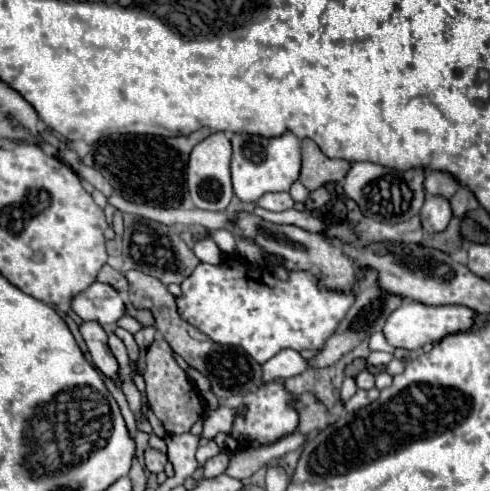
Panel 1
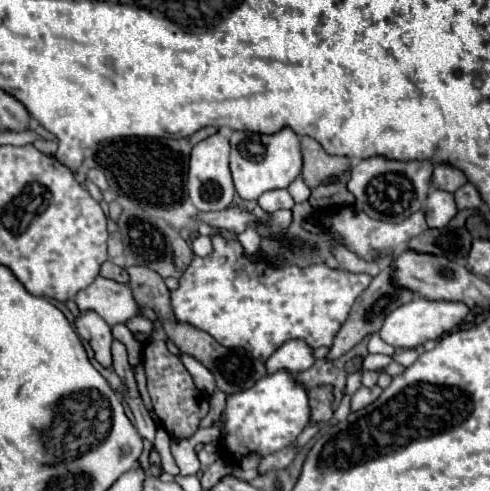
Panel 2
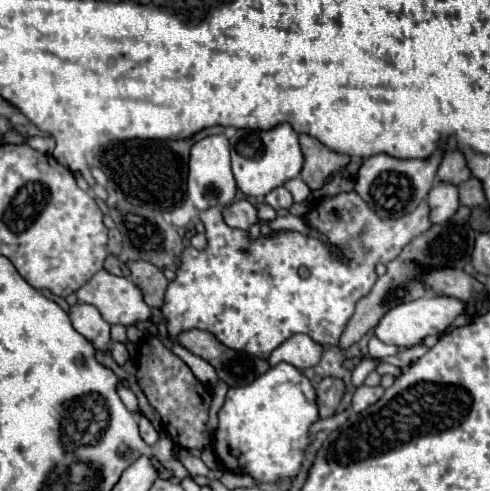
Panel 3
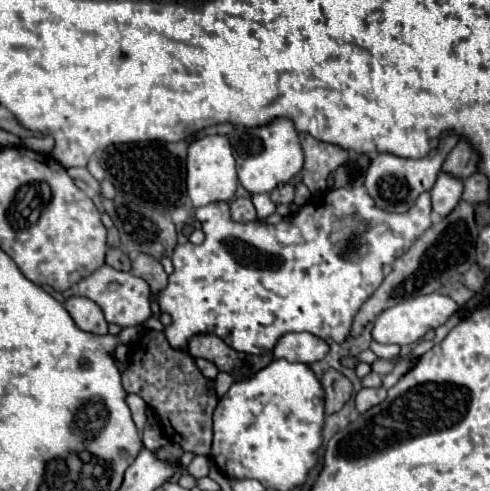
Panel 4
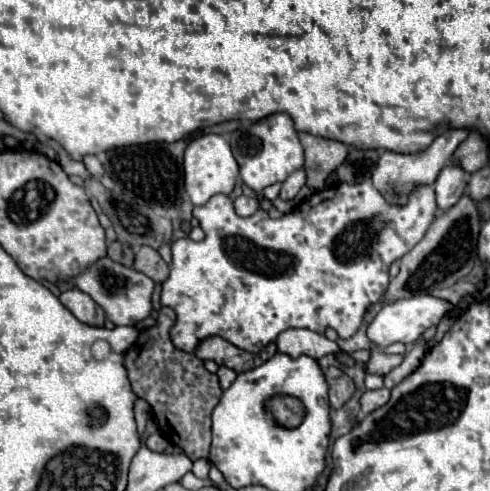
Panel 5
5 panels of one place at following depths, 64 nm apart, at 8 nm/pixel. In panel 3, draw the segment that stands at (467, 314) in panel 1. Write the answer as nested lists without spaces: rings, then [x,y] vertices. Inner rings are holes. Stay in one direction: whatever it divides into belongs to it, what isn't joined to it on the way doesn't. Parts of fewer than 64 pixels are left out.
[[[426,294],[418,300],[412,302],[404,302],[396,308],[392,308],[376,326],[376,336],[386,342],[386,344],[394,344],[398,348],[410,348],[416,344],[422,344],[422,340],[426,336],[440,336],[444,334],[444,330],[456,320],[456,316],[460,316],[464,312],[464,304],[456,298],[448,298],[448,296],[436,296],[436,294]]]

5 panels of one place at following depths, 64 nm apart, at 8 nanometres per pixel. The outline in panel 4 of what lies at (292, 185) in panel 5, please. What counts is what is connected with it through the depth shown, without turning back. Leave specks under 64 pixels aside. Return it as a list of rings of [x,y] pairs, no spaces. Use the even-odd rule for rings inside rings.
[[[288,182],[276,190],[270,192],[270,198],[274,204],[292,204],[292,198],[294,198],[294,184]]]

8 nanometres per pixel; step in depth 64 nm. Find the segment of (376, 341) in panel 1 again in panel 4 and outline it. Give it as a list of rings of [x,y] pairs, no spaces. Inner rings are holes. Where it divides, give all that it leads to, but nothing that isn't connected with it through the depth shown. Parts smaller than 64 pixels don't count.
[[[376,340],[370,342],[370,350],[372,350],[378,358],[386,358],[386,360],[400,354],[400,346],[396,346],[396,344],[380,344],[380,342],[376,342]]]

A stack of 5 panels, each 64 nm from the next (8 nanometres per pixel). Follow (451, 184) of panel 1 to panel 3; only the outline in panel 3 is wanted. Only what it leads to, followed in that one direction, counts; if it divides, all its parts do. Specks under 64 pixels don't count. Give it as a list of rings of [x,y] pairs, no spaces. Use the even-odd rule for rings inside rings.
[[[460,152],[444,154],[436,176],[438,176],[440,182],[452,184],[452,186],[462,184],[466,180],[466,160],[464,160],[464,156]]]

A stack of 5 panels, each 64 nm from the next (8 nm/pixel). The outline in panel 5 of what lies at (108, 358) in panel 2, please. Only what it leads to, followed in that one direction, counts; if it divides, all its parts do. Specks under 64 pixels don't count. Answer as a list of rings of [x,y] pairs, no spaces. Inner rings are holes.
[[[68,290],[60,296],[60,302],[82,322],[94,328],[104,328],[104,310],[84,292],[80,290]]]

